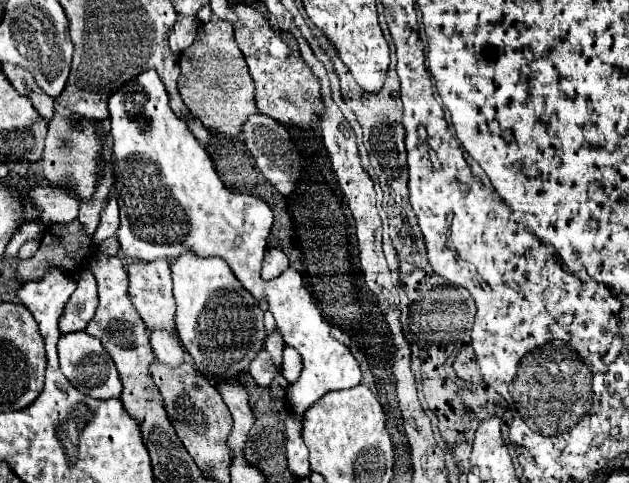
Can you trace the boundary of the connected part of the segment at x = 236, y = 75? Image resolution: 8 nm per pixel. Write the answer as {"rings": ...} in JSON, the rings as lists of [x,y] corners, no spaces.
{"rings":[[[212,16],[210,22],[198,26],[196,40],[180,54],[178,90],[188,110],[212,130],[232,138],[242,138],[246,116],[254,114],[254,84],[248,74],[246,60],[234,42],[234,26],[228,20]]]}

